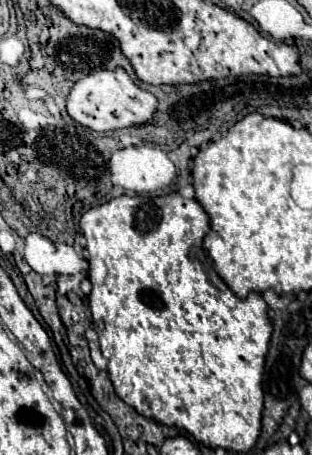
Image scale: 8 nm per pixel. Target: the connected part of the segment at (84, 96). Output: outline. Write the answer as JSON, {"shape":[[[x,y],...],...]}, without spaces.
{"shape":[[[117,68],[107,72],[93,72],[83,80],[75,82],[67,100],[67,112],[81,126],[95,132],[107,132],[137,124],[153,124],[157,98],[151,92],[139,88],[123,68]]]}

